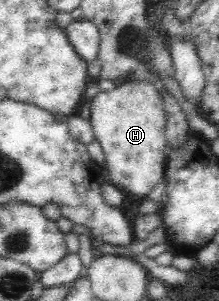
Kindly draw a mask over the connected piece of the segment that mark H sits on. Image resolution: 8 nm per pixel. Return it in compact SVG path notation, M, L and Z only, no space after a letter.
M123 82L119 86L107 86L99 91L89 103L89 120L94 137L99 141L104 154L104 164L112 182L121 188L125 195L146 198L155 185L164 178L166 168L166 113L164 101L157 89L146 82Z

